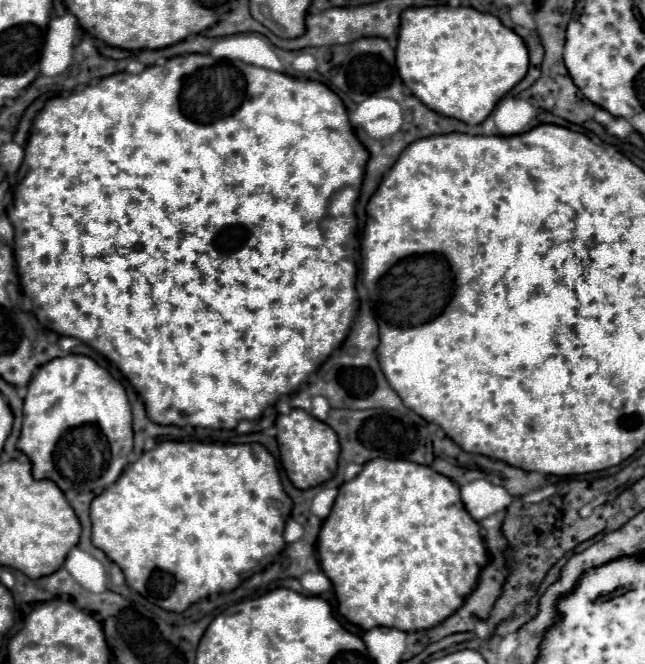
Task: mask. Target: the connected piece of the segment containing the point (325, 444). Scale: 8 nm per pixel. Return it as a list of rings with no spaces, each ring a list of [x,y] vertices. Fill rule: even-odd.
[[[292,409],[288,415],[280,415],[276,419],[278,445],[280,445],[280,461],[286,469],[290,481],[298,489],[310,489],[326,483],[336,473],[336,463],[340,455],[340,443],[334,429],[318,419],[314,419],[304,409]]]

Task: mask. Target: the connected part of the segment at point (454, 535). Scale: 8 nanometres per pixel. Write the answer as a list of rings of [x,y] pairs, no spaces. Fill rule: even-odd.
[[[372,459],[368,461],[362,471],[358,473],[358,477],[354,477],[352,481],[346,481],[336,497],[336,503],[332,507],[332,513],[336,517],[328,517],[320,529],[318,535],[318,555],[320,555],[320,565],[322,571],[328,575],[328,579],[334,585],[336,597],[338,597],[338,611],[354,625],[358,625],[360,629],[372,629],[372,627],[396,627],[400,631],[420,631],[420,629],[430,629],[438,623],[442,623],[444,619],[448,619],[454,611],[458,611],[462,607],[462,601],[472,593],[472,589],[476,587],[478,575],[482,571],[482,567],[490,561],[490,553],[484,545],[482,533],[480,533],[480,525],[468,515],[468,511],[464,509],[464,503],[460,499],[460,489],[454,481],[450,481],[448,477],[436,473],[434,469],[426,467],[426,465],[418,465],[412,461],[404,461],[404,459]]]

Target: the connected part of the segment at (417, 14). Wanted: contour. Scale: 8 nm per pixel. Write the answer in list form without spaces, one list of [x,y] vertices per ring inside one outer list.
[[[410,7],[402,13],[398,47],[396,47],[396,69],[410,91],[432,111],[464,121],[466,125],[482,123],[496,103],[516,83],[520,83],[528,71],[528,49],[520,35],[502,25],[496,15],[480,13],[474,7]]]

